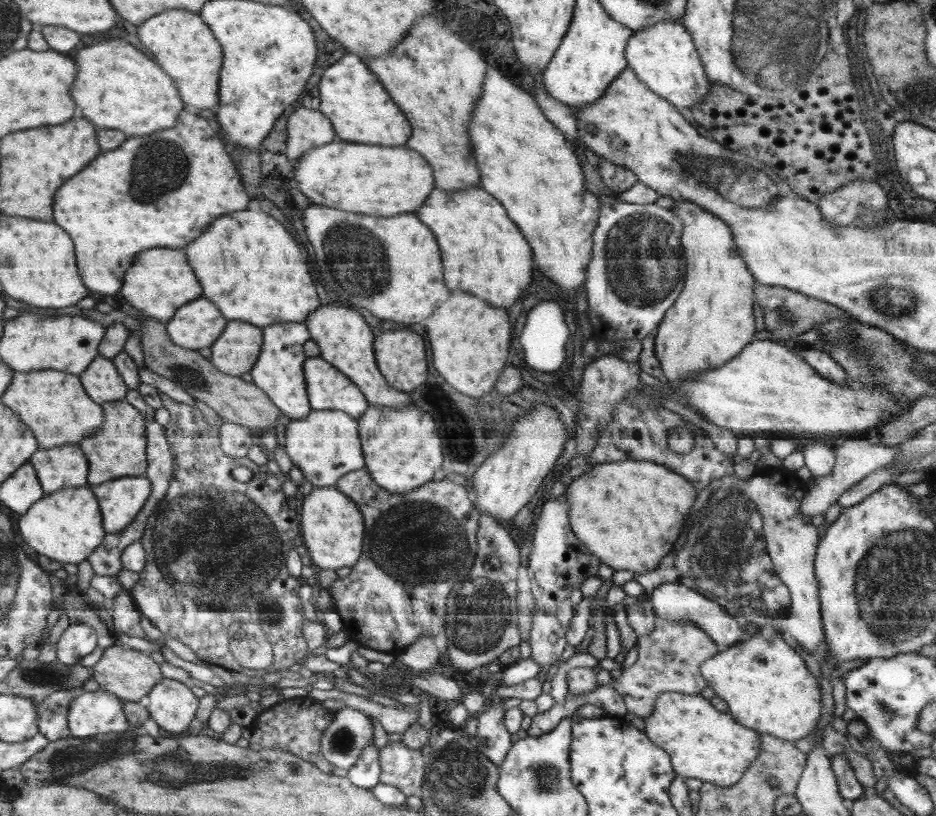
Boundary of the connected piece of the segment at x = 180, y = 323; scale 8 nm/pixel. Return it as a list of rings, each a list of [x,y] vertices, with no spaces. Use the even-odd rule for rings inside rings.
[[[198,298],[184,305],[184,310],[165,323],[167,335],[178,347],[200,350],[212,346],[226,330],[226,318],[218,312],[214,302]]]

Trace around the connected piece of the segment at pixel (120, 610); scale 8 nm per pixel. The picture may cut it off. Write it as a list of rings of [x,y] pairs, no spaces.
[[[122,590],[113,598],[114,606],[111,611],[114,629],[118,633],[128,634],[138,638],[148,639],[152,643],[154,640],[148,638],[140,626],[141,612],[137,609],[133,598],[127,590]]]

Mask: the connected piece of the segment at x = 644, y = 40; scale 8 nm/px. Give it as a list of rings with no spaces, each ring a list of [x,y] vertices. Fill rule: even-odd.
[[[661,20],[634,32],[626,50],[627,68],[631,68],[647,86],[674,106],[692,108],[711,90],[703,61],[690,31],[681,21]]]

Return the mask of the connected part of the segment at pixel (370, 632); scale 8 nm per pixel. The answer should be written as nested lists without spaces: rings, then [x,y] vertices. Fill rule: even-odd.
[[[364,468],[340,477],[334,486],[338,490],[344,490],[343,493],[347,494],[355,502],[360,502],[359,509],[364,510],[363,518],[368,518],[368,550],[364,550],[364,558],[359,558],[360,566],[354,565],[349,568],[345,575],[340,575],[332,583],[332,586],[328,588],[331,592],[332,600],[334,600],[335,610],[340,615],[342,630],[346,632],[350,641],[356,642],[359,646],[368,647],[380,652],[387,652],[397,658],[420,635],[430,635],[435,638],[439,632],[443,632],[443,629],[445,629],[445,622],[447,621],[447,598],[451,594],[452,585],[458,581],[463,581],[467,577],[476,556],[478,556],[479,519],[482,517],[476,512],[474,504],[468,500],[468,492],[470,490],[466,486],[460,486],[459,483],[452,482],[451,480],[440,479],[436,482],[433,480],[428,481],[427,484],[419,486],[419,488],[411,490],[411,492],[404,492],[404,496],[402,496],[402,494],[394,494],[394,492],[378,486],[371,477],[370,471]]]

